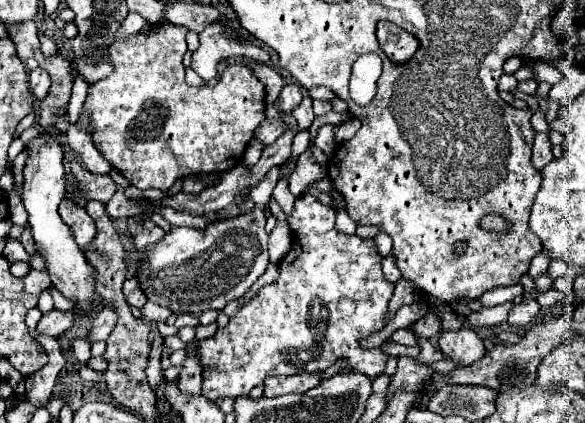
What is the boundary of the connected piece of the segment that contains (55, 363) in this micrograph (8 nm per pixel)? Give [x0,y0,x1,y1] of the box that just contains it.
[25,335,67,403]

